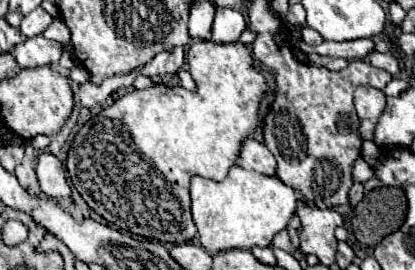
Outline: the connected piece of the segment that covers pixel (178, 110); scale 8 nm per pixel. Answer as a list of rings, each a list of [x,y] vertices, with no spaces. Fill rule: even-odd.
[[[195,40],[189,46],[189,66],[197,92],[189,92],[183,86],[169,88],[165,84],[155,84],[121,96],[113,106],[85,122],[75,136],[67,158],[67,170],[73,186],[99,216],[119,230],[169,244],[187,242],[197,234],[189,212],[191,176],[201,174],[211,176],[213,180],[223,180],[227,176],[229,168],[239,160],[243,140],[251,136],[257,126],[259,104],[267,92],[265,76],[253,68],[251,52],[241,42],[217,44],[211,40]]]

